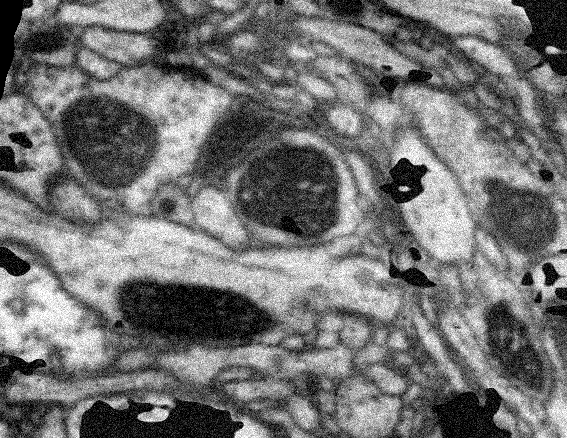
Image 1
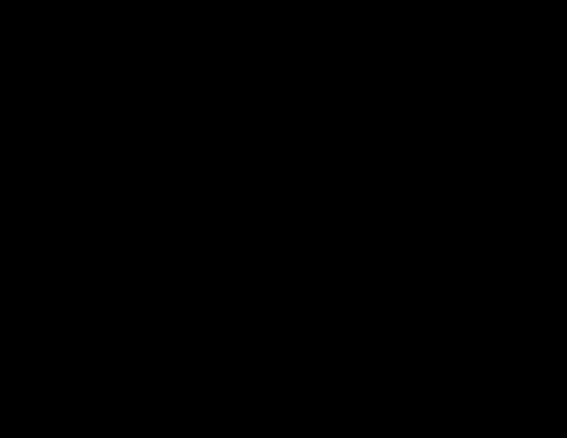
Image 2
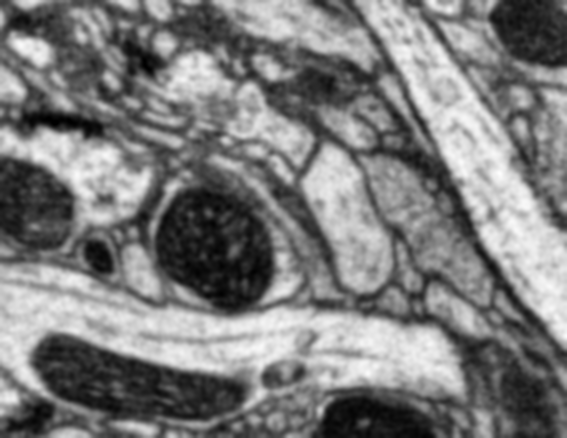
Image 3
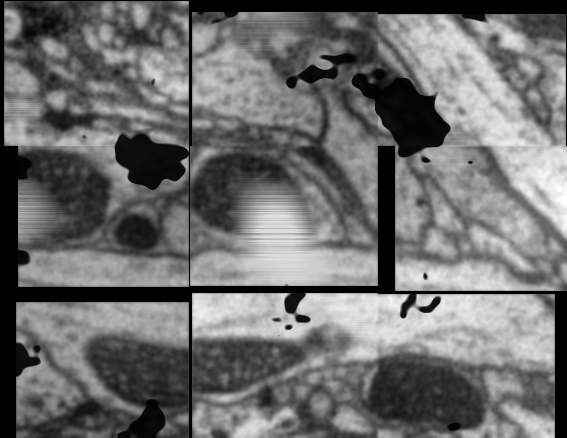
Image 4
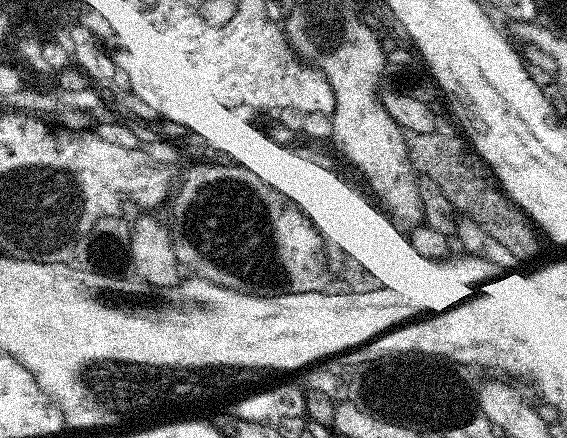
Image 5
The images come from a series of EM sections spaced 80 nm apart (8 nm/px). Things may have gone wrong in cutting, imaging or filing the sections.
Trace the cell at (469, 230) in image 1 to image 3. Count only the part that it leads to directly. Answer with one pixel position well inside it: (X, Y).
(364, 251)

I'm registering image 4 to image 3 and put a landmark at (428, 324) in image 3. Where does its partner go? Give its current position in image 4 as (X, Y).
(488, 281)

